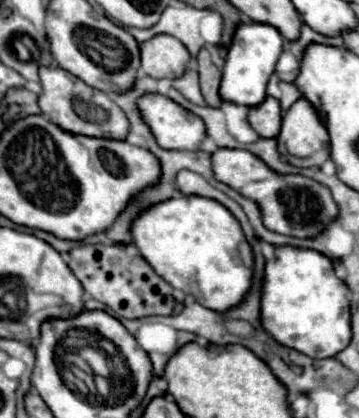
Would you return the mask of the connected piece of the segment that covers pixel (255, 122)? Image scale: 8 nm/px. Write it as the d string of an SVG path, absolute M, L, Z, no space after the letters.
M265 97L263 103L249 107L247 113L249 125L257 131L261 137L277 137L281 129L281 107L279 101L273 97Z

